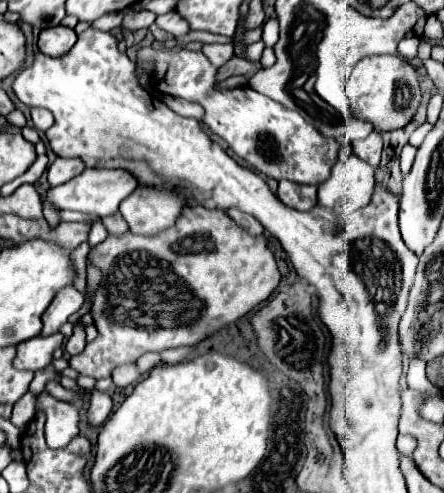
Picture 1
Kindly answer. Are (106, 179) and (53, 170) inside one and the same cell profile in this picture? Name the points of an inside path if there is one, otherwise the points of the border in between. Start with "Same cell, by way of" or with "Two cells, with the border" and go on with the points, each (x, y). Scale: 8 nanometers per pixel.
Two cells, with the border (50, 187), (60, 186), (60, 184), (68, 182), (68, 180), (71, 180), (72, 178), (78, 176), (78, 174), (81, 174), (87, 167)

